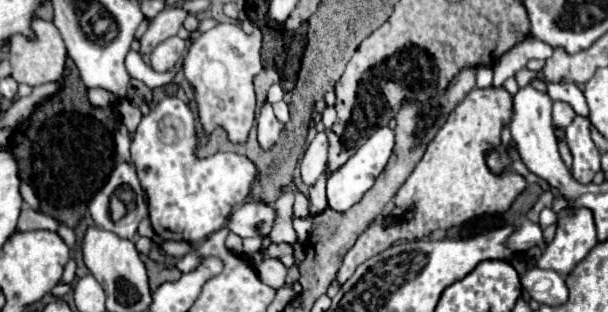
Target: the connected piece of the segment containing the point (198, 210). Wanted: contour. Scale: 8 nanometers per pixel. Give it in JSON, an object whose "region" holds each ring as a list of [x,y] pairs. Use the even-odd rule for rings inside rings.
{"region":[[[166,96],[142,118],[130,152],[142,188],[148,194],[154,232],[164,240],[170,240],[170,232],[174,232],[182,240],[196,244],[226,224],[234,206],[246,200],[258,170],[252,160],[236,152],[220,152],[204,160],[194,158],[194,138],[190,134],[194,134],[194,116],[188,104],[176,96]],[[178,172],[192,172],[192,180],[182,178]]]}

